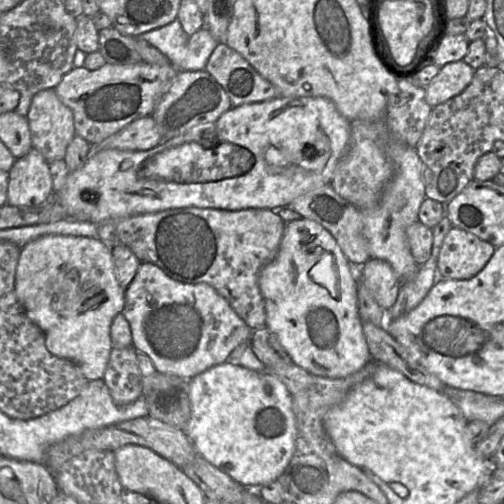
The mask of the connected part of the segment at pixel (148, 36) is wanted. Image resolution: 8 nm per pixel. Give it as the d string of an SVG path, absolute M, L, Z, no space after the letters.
M177 18L163 27L142 33L139 37L164 54L178 71L204 70L218 45L206 27L188 36Z

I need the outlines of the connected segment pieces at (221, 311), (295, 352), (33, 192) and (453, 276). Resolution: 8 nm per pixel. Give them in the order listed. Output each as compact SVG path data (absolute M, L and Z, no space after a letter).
M141 262L140 266L137 270L136 275L134 276L133 280L131 281L131 283L128 285L128 287L125 290L125 300L124 300L124 308L122 311L124 317L127 319L129 325L130 325L130 329L132 332L132 347L137 351L137 352L141 352L146 354L150 360L152 361L156 371L163 373L163 374L173 374L173 375L177 375L179 377L185 378L187 380L190 380L192 377L202 373L203 371L207 370L208 368L221 364L223 362L226 361L227 357L229 356L229 354L232 352L232 350L237 347L239 344L249 340L249 345L250 345L250 337L252 334L252 329L236 314L236 312L232 309L232 307L229 305L229 303L227 302L227 300L222 297L213 287L211 287L209 284L207 283L195 283L195 284L191 284L191 283L183 283L180 282L178 280L172 279L171 277L169 277L162 269L160 269L158 266L156 266L153 263L147 263L147 262Z
M304 217L285 223L277 255L259 274L259 287L265 303L265 325L277 335L293 363L313 375L344 378L372 360L359 314L358 284L355 267L327 229Z
M32 149L23 157L15 160L8 172L7 204L16 207L36 207L45 203L53 193L49 163L39 150Z
M453 227L446 234L437 260L438 280L466 280L478 274L496 247L474 234Z

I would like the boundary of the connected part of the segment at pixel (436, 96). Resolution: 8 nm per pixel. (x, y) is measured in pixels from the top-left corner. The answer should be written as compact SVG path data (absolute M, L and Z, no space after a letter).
M463 60L444 65L425 88L426 103L433 108L459 95L470 84L474 71Z

